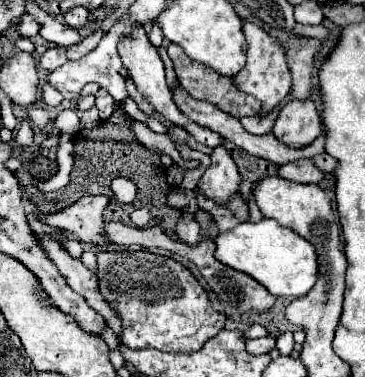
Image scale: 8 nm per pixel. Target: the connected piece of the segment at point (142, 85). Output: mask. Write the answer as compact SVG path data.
M144 30L134 32L130 40L122 42L120 56L122 56L124 66L128 68L130 78L132 78L132 80L134 80L134 84L136 84L136 90L138 90L138 92L148 100L148 104L150 104L150 106L154 106L154 110L156 110L158 114L162 114L162 116L164 116L166 120L170 120L172 124L176 124L176 126L180 126L180 128L184 128L184 130L186 130L186 132L188 132L196 142L200 142L200 144L206 144L206 146L210 146L210 148L214 148L214 146L222 144L222 140L220 140L220 136L218 136L216 132L210 132L210 130L206 130L204 126L198 126L196 122L192 122L186 114L182 114L182 112L178 110L178 106L174 104L174 98L172 98L172 90L168 88L166 78L164 78L164 64L162 64L160 56L158 56L156 48L150 44L150 40L148 40L148 36L146 36L146 32L144 32Z

